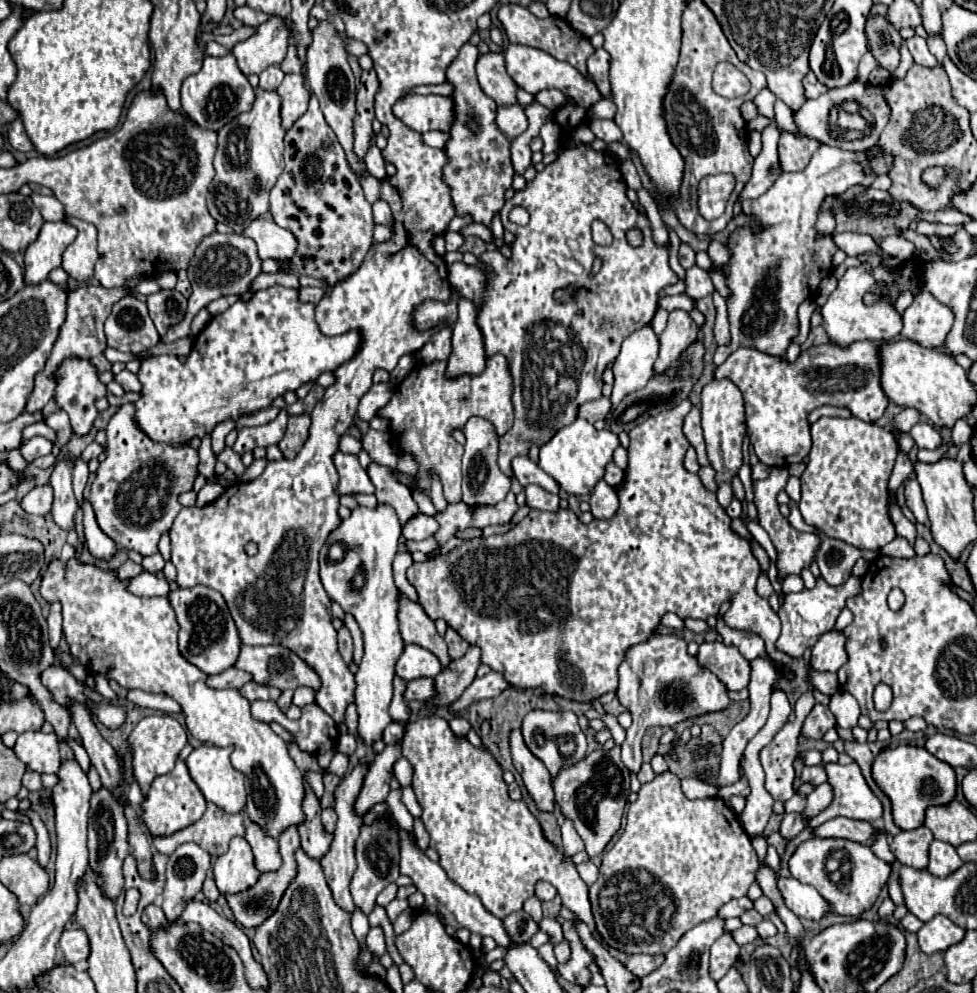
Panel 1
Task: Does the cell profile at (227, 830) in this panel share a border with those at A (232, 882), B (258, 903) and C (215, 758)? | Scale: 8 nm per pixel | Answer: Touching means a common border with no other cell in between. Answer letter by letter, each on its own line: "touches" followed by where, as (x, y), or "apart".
A: touches (228, 844)
B: apart
C: touches (222, 809)

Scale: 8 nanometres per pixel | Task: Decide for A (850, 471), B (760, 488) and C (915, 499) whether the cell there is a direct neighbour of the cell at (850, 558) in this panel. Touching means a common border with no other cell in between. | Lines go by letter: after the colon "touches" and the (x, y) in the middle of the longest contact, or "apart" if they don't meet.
A: touches (839, 540)
B: touches (816, 549)
C: apart

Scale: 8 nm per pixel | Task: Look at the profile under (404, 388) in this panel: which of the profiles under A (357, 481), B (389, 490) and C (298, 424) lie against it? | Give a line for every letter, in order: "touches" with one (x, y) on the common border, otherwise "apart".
A: apart
B: touches (400, 482)
C: apart

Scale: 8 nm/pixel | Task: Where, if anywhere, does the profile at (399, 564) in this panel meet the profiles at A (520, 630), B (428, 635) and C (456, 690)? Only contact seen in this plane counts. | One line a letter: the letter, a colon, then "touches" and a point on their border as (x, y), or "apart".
A: touches (411, 583)
B: touches (410, 598)
C: apart

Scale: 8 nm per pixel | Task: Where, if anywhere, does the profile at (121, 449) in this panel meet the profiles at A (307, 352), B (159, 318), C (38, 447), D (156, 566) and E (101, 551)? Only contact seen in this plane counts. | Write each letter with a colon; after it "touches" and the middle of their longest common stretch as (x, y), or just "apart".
A: touches (148, 434)
B: apart
C: apart
D: touches (150, 555)
E: touches (102, 529)

